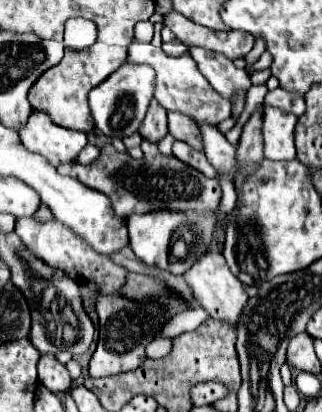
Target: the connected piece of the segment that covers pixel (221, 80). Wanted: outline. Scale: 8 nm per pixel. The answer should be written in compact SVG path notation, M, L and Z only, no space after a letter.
M189 47L191 57L197 61L199 71L207 77L211 87L219 91L223 97L231 99L233 91L249 89L251 79L245 69L237 69L231 59L219 55L217 51L207 51L201 47Z

